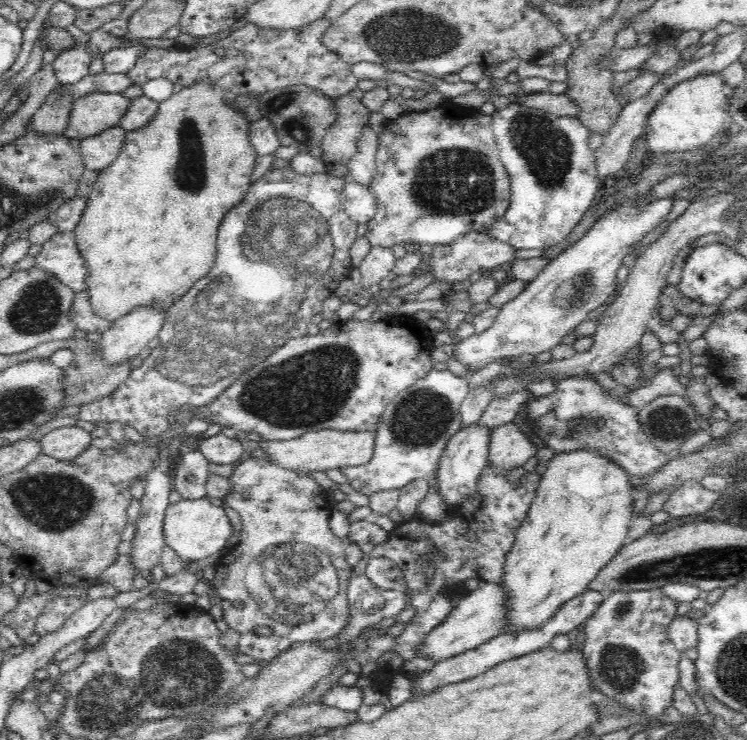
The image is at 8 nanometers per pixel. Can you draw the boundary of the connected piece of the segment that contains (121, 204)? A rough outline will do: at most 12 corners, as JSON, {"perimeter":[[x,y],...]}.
{"perimeter":[[200,82],[128,132],[76,225],[94,314],[172,306],[250,188]]}

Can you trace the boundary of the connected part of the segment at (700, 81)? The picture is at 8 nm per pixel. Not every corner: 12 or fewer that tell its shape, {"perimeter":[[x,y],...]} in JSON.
{"perimeter":[[718,73],[679,82],[644,133],[651,153],[695,151],[728,121]]}

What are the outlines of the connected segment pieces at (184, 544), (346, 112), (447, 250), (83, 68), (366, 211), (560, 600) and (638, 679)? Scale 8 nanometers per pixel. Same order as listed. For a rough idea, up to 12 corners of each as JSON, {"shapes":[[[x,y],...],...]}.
{"shapes":[[[207,497],[169,504],[165,545],[183,560],[223,552],[230,517]],[[359,88],[335,99],[337,120],[321,141],[326,165],[347,165],[370,111]],[[485,232],[434,245],[433,280],[508,267],[516,249]],[[74,23],[66,29],[71,47],[52,63],[62,85],[82,80],[92,62],[88,33]],[[346,183],[341,201],[352,220],[367,224],[377,200],[369,187]],[[546,463],[504,563],[508,628],[541,628],[629,541],[632,481]],[[661,589],[607,594],[582,627],[594,690],[657,720],[682,654]]]}

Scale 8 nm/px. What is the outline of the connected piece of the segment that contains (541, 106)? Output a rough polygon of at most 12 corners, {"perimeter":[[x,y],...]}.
{"perimeter":[[549,91],[514,96],[516,105],[578,118],[580,107]]}

